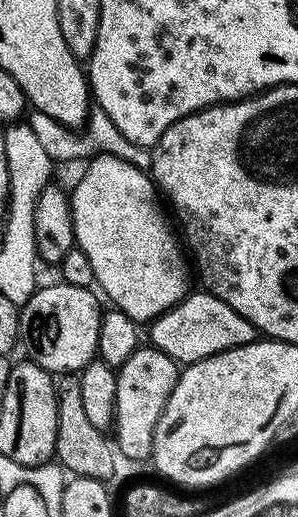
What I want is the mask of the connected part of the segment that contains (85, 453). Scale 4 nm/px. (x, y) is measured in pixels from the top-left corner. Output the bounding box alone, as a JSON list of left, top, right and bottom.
[54,374,118,481]

